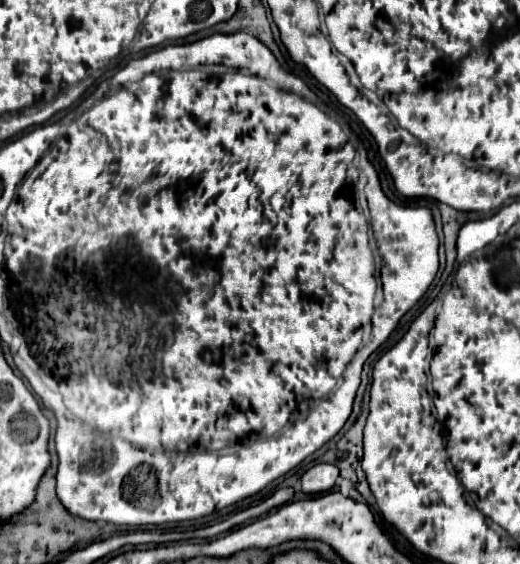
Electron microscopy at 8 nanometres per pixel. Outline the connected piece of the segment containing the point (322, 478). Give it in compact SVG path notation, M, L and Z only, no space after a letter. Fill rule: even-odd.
M318 463L312 469L308 469L300 477L302 493L326 493L334 487L334 481L338 477L338 467L330 463Z

